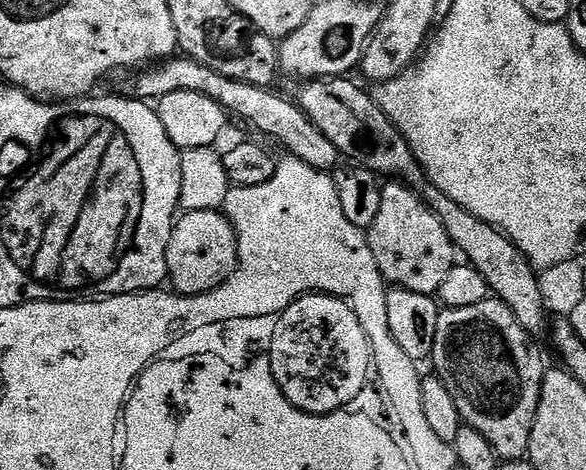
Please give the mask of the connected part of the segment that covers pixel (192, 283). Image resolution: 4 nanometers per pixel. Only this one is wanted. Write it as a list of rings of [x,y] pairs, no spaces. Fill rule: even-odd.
[[[222,210],[189,211],[176,218],[167,250],[167,279],[178,294],[204,295],[217,289],[235,272],[238,264],[239,242]]]

